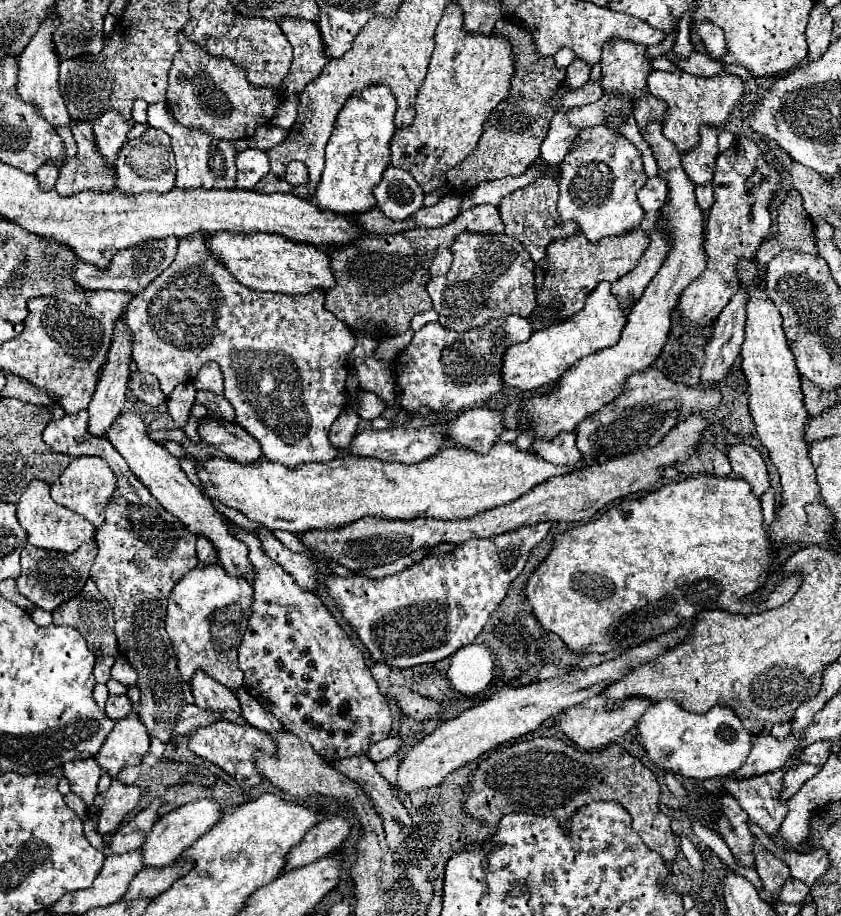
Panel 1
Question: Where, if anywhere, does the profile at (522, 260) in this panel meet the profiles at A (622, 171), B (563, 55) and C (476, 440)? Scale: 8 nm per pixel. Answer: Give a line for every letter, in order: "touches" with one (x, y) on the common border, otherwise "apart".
A: apart
B: apart
C: apart

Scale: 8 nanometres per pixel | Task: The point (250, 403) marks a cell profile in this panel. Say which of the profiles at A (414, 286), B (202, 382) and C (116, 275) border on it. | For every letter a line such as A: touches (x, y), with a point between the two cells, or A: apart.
A: touches (335, 314)
B: touches (219, 367)
C: touches (163, 270)

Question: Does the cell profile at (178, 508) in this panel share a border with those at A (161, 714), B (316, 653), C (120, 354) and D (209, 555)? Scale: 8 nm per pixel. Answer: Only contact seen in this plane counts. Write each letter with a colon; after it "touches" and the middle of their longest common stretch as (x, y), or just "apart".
A: touches (149, 489)
B: touches (247, 547)
C: touches (112, 423)
D: touches (212, 544)

